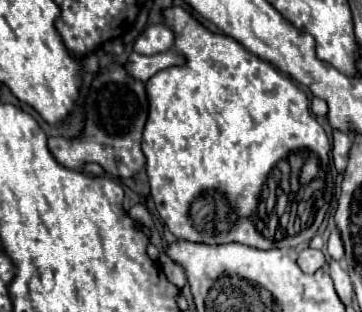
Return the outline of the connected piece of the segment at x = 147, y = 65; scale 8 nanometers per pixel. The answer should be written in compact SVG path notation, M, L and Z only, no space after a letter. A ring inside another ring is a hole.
M168 49L164 53L156 53L156 55L140 55L140 53L132 53L128 57L126 69L128 73L132 73L136 79L140 81L148 81L152 75L156 75L158 71L164 71L168 67L176 67L176 65L184 65L186 59L184 55L180 55L176 49Z

